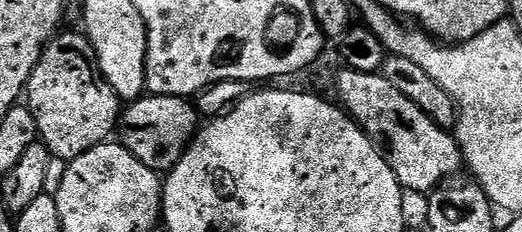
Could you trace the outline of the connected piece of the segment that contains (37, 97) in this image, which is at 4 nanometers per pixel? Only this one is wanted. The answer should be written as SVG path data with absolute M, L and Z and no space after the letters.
M83 31L64 32L44 49L26 89L26 107L38 122L39 139L53 157L70 161L105 143L117 131L122 101L96 63L96 51Z

